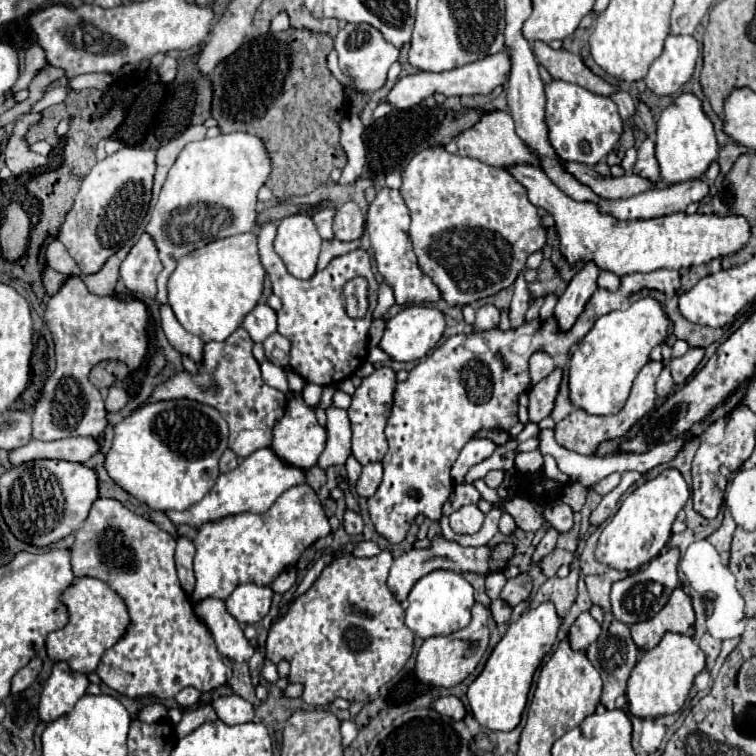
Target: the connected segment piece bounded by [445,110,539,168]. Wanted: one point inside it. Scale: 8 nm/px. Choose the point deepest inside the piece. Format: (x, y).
(492, 140)

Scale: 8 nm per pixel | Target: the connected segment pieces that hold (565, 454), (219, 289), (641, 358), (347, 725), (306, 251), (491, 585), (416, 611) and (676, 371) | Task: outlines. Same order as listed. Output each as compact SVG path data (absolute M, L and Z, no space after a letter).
M545 429L545 436L541 436L539 441L539 451L543 455L551 454L555 460L557 460L557 466L561 472L565 472L573 482L579 482L583 484L585 488L593 488L599 480L603 480L605 476L609 476L611 472L625 472L625 470L637 470L637 472L649 472L651 468L659 466L659 464L665 464L665 462L671 462L687 442L693 440L693 434L687 434L687 436L681 436L681 438L675 438L673 442L667 442L667 444L661 444L661 446L655 446L651 452L645 452L645 454L627 454L627 452L617 452L615 456L583 456L583 454L577 454L577 452L571 452L567 448L563 448L557 440L555 440L554 429Z
M251 232L209 242L207 246L189 252L177 262L175 272L167 282L169 306L181 326L203 338L203 342L229 338L255 308L265 280L265 268L257 252L257 236Z
M641 298L623 310L615 310L615 312L609 312L609 314L597 318L593 328L587 332L587 336L577 344L577 348L571 354L571 362L569 362L569 400L571 400L571 404L577 408L583 408L589 414L597 414L597 416L619 412L629 398L631 384L633 384L637 372L649 362L649 352L657 344L663 344L667 334L669 334L669 318L663 312L663 306L653 298Z
M345 720L341 724L341 734L343 734L343 746L349 746L355 740L355 736L359 734L359 728L357 728L355 720Z
M307 214L285 216L277 224L275 252L279 254L287 270L299 280L307 280L315 274L321 242L323 240L317 228Z
M499 570L499 572L491 572L491 574L485 578L485 588L487 588L487 594L489 594L491 600L497 600L497 598L499 598L505 582L507 582L507 578L505 578L505 574L503 574L501 570Z
M435 570L423 576L407 598L409 606L405 610L405 624L421 638L431 638L439 634L451 634L461 628L465 628L471 620L471 606L475 602L473 598L473 586L463 578L459 572L451 570Z
M689 348L689 352L681 358L673 358L669 368L673 374L675 384L684 384L687 378L693 374L693 370L697 368L697 364L703 360L705 356L705 348Z

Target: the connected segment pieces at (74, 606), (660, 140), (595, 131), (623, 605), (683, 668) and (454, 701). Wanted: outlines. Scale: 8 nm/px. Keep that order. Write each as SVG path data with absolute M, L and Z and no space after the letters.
M89 576L77 578L65 590L61 600L69 610L69 624L47 636L47 654L55 662L65 660L73 670L89 674L97 668L101 656L125 636L131 624L127 606L123 604L123 598L107 582Z
M685 92L677 96L659 116L657 120L657 140L655 140L655 154L661 166L661 180L665 184L677 184L685 180L699 178L709 164L719 154L719 144L715 138L715 128L709 116L701 108L701 100Z
M551 80L549 84L545 84L545 96L549 140L561 160L595 166L615 148L623 132L623 122L619 118L617 104L611 98L593 94L583 86L563 80Z
M667 548L667 550L663 550L663 554L659 554L655 560L651 560L645 568L641 568L635 574L629 574L627 578L615 582L611 586L613 616L623 624L635 624L635 622L643 622L643 620L653 618L667 604L671 592L679 584L677 560L679 560L679 550Z
M667 632L655 648L641 654L629 676L625 692L629 712L637 718L657 718L665 714L675 714L685 704L685 698L693 686L693 678L703 668L705 654L699 650L697 642L691 636Z
M443 696L435 702L435 710L443 716L449 716L453 720L463 720L465 716L465 706L457 696Z

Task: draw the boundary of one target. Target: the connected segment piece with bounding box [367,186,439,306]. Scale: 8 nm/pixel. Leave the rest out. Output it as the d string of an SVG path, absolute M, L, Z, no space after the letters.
M383 186L367 210L367 232L369 232L373 252L375 252L377 270L381 272L385 282L391 284L397 304L411 306L411 304L421 304L421 302L437 302L439 288L433 284L433 280L427 274L419 270L417 256L413 252L407 230L409 230L409 208L405 206L401 192Z

